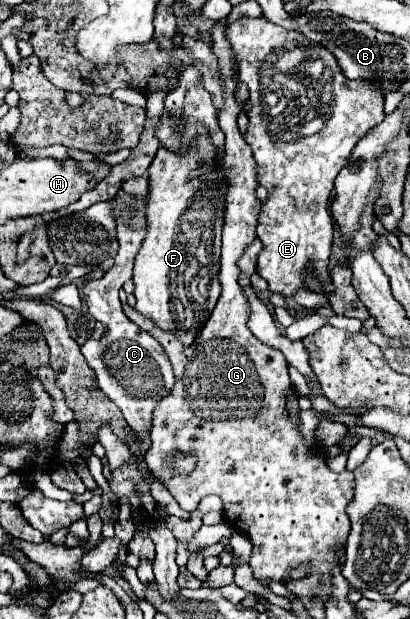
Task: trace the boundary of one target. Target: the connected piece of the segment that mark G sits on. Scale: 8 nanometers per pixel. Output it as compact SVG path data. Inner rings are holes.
M222 19L214 23L210 33L212 51L220 65L220 85L224 89L224 107L216 111L218 125L226 133L222 171L228 185L222 269L218 273L222 295L200 335L188 347L172 333L156 329L156 325L140 317L134 307L124 307L124 315L162 345L176 377L172 393L154 409L150 431L152 447L146 453L146 463L184 511L194 511L206 495L222 497L226 523L252 541L250 567L258 581L282 581L294 567L308 563L310 573L322 575L318 597L326 603L330 571L340 563L334 545L344 543L350 533L346 507L352 501L354 475L350 471L330 471L318 451L308 451L298 429L298 397L292 391L288 363L278 349L258 341L246 325L250 307L238 285L240 269L236 263L246 245L256 239L260 201L254 193L258 185L256 163L236 123L242 113L242 103L236 99L238 63L226 39L226 31L228 23ZM172 449L184 453L194 449L198 463L190 475L172 475L166 463Z

